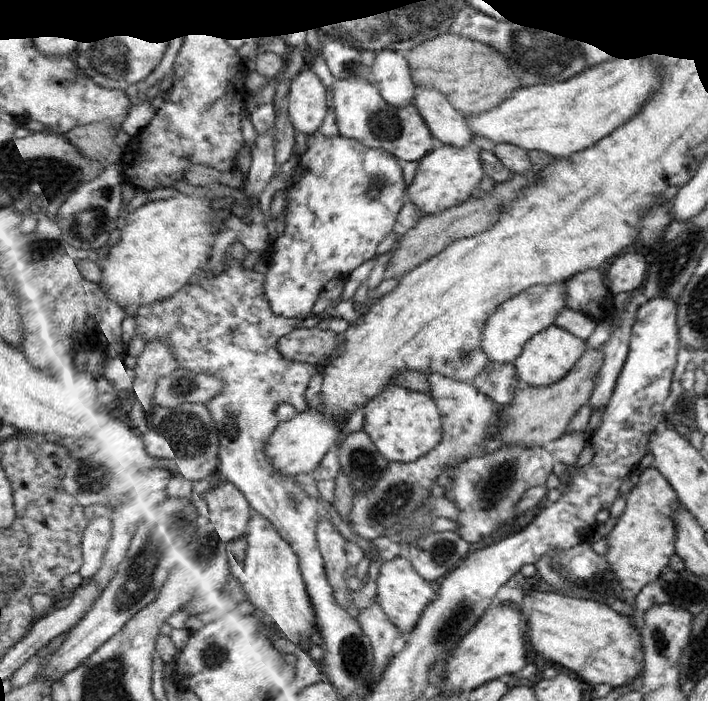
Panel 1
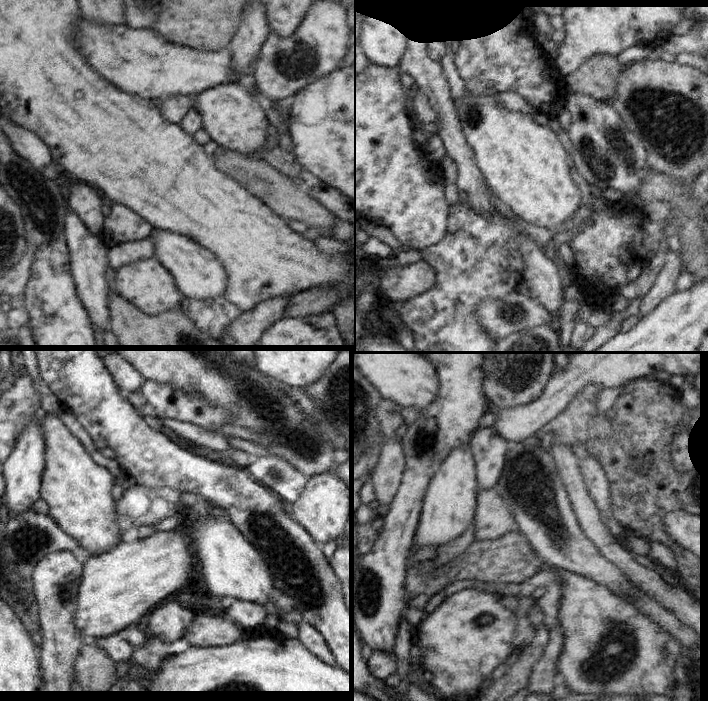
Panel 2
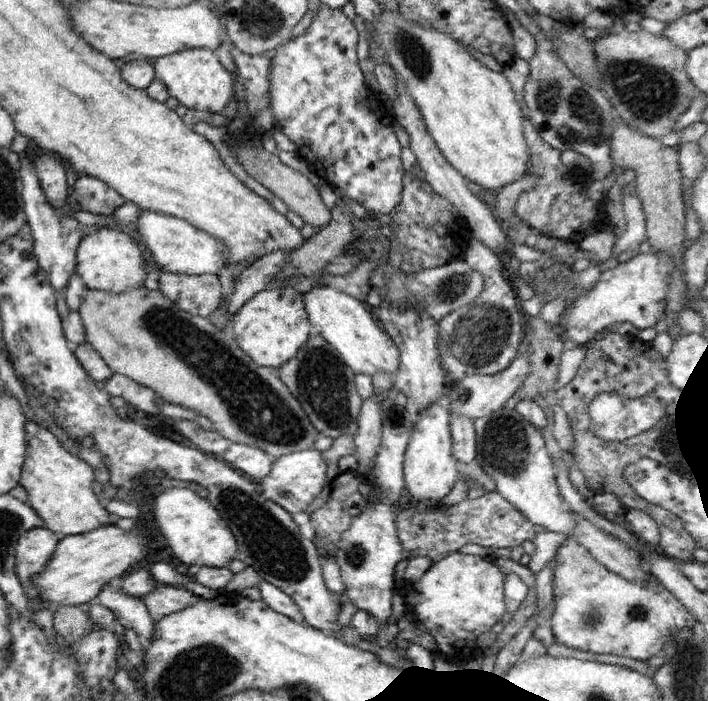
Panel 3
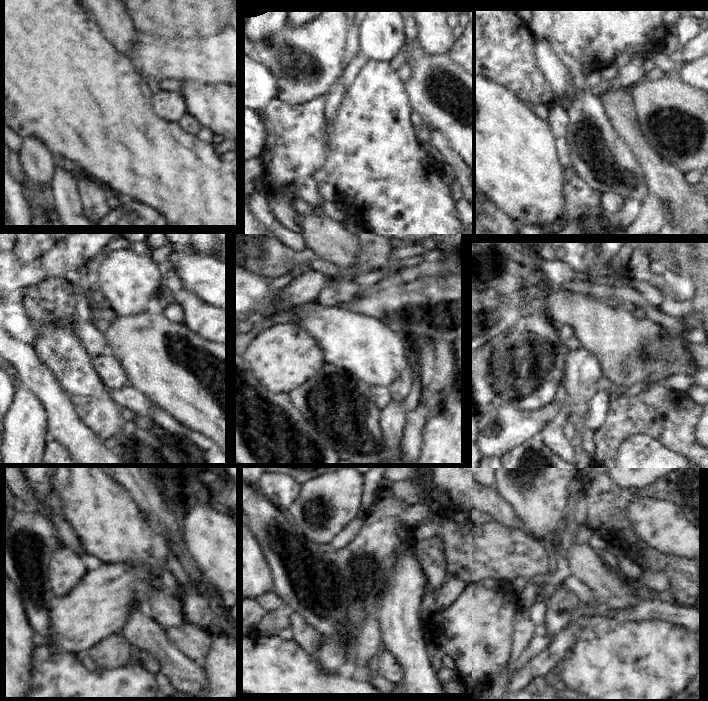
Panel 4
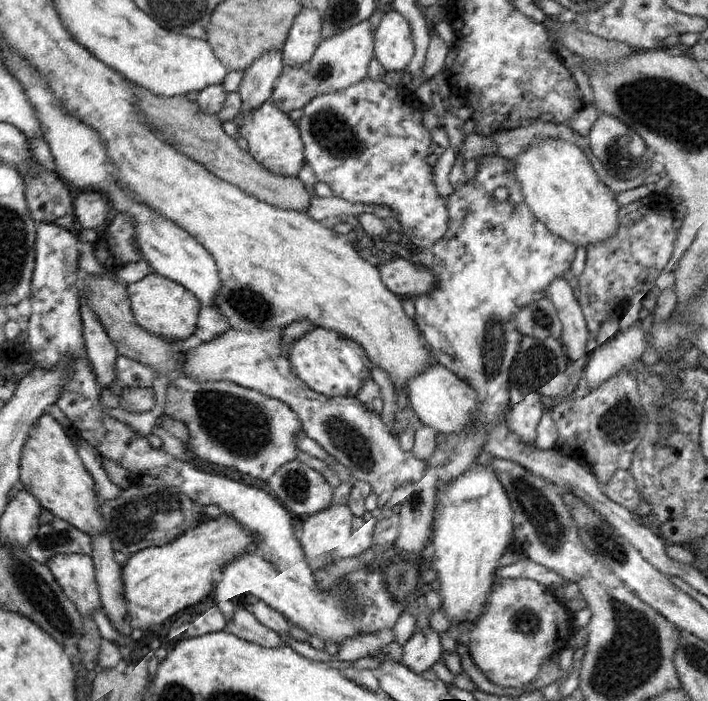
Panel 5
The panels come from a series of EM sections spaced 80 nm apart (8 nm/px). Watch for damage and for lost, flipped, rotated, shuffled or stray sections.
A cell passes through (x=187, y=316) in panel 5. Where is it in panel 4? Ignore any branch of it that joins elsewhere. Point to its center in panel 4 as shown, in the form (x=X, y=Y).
(x=127, y=282)

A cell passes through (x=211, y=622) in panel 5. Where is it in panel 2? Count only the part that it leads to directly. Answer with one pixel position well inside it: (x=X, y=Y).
(x=168, y=622)

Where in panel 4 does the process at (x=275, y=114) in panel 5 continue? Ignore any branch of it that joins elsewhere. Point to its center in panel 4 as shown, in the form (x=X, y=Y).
(x=230, y=111)

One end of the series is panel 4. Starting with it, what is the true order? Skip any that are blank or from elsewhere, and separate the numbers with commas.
4, 3, 2, 1, 5

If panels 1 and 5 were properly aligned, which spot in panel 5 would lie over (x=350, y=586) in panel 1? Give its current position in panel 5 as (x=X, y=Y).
(x=406, y=514)

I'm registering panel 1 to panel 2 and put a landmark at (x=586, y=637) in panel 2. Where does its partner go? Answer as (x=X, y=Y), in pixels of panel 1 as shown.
(x=129, y=685)

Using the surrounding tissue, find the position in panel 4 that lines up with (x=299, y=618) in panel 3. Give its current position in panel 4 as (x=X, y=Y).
(x=336, y=660)

